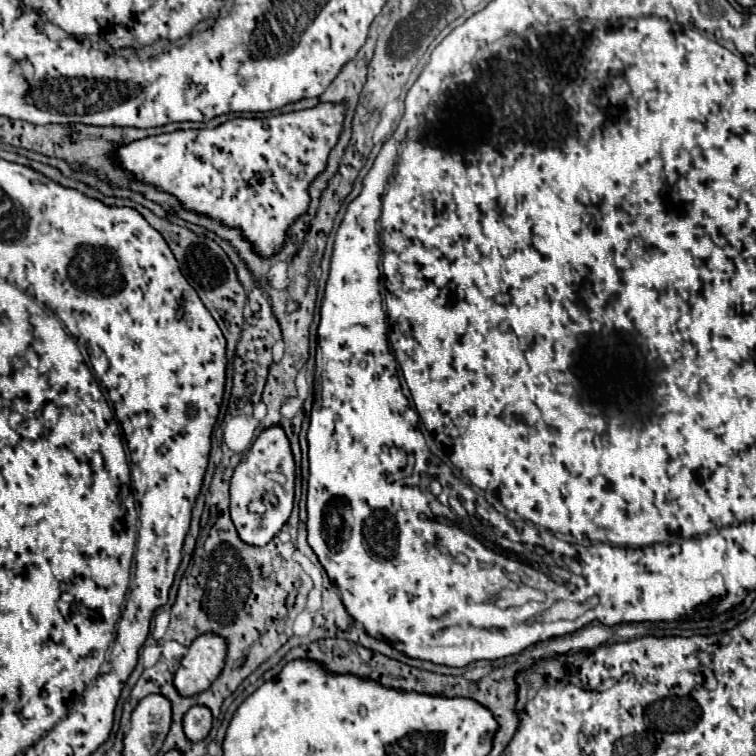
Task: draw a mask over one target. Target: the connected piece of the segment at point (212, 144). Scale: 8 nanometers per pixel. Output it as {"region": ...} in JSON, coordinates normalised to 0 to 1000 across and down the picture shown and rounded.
{"region":[[[425,135],[414,143],[377,151],[382,153],[377,159],[372,153],[374,151],[358,156],[311,156],[276,172],[231,172],[224,177],[194,180],[155,193],[152,217],[171,228],[181,241],[200,243],[208,251],[231,259],[245,278],[319,304],[340,339],[358,341],[374,331],[380,304],[409,275],[409,246],[430,225],[435,201],[448,185],[456,159],[456,135]]]}

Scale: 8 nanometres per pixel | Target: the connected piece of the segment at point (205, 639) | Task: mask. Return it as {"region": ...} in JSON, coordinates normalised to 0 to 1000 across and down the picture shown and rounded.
{"region":[[[282,839],[263,841],[239,873],[229,905],[239,921],[258,921],[271,915],[292,892],[298,878],[298,849]]]}

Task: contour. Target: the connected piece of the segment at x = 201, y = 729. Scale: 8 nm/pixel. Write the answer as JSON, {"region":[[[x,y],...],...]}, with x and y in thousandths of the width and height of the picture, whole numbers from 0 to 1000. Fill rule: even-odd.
{"region":[[[255,934],[242,950],[242,968],[245,968],[247,979],[266,981],[279,966],[279,952],[282,952],[282,947],[279,947],[276,937]]]}

